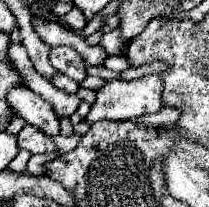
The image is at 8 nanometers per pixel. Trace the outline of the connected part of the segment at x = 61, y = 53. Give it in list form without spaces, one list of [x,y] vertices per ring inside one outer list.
[[[62,45],[58,51],[50,51],[50,63],[56,67],[60,73],[72,77],[74,81],[82,83],[86,77],[86,63],[80,53],[76,53],[72,47]]]

